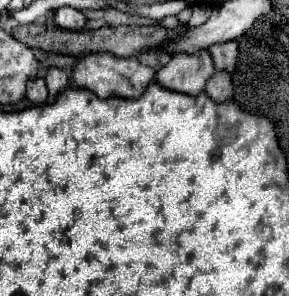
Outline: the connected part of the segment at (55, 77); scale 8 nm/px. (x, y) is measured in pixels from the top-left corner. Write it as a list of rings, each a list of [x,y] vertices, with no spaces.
[[[50,66],[46,72],[46,84],[48,84],[48,92],[50,96],[56,96],[62,88],[68,86],[68,74],[62,68]]]

